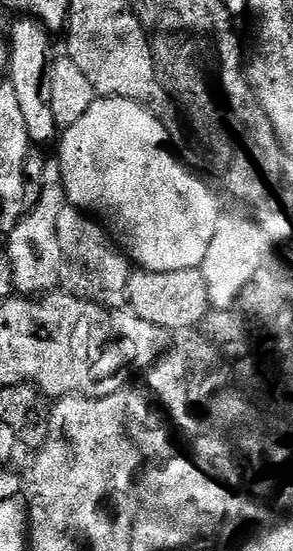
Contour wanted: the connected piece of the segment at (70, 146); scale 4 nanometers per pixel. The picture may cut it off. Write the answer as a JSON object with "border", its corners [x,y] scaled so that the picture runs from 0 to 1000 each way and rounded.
{"border":[[[369,176],[331,178],[311,191],[311,198],[297,198],[297,205],[283,205],[283,212],[270,212],[270,220],[256,220],[256,227],[218,232],[201,252],[201,269],[208,267],[208,283],[201,283],[208,298],[205,330],[222,336],[222,359],[232,374],[256,376],[270,383],[355,401],[375,414],[386,410],[427,432],[430,443],[423,441],[423,446],[433,450],[437,461],[464,475],[471,470],[481,475],[478,483],[498,492],[594,492],[642,485],[686,485],[710,472],[720,441],[734,437],[734,423],[761,396],[761,381],[754,383],[751,372],[741,370],[737,350],[577,269],[577,260],[584,261],[577,240],[526,212],[505,194],[478,194],[474,189],[444,180],[379,180]]]}

